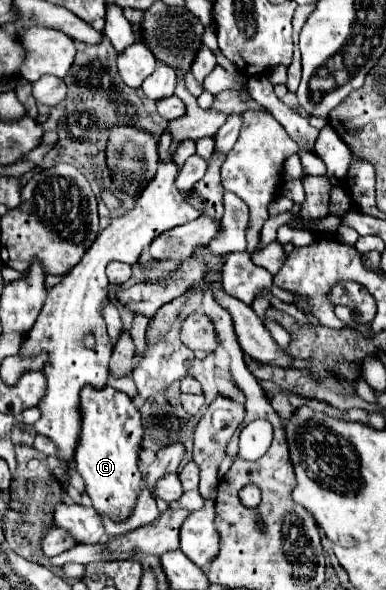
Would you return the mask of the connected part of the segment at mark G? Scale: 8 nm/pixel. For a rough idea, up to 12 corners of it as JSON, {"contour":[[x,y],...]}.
{"contour":[[82,389],[76,471],[96,512],[132,515],[144,487],[142,415]]}

